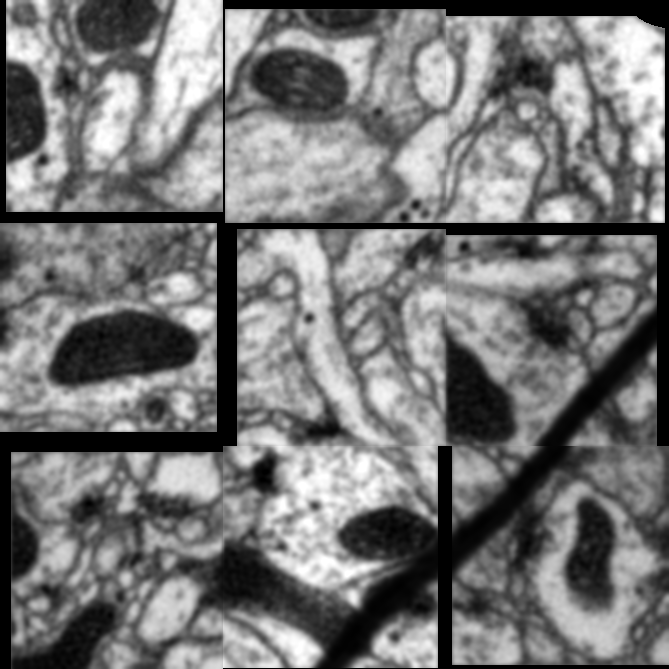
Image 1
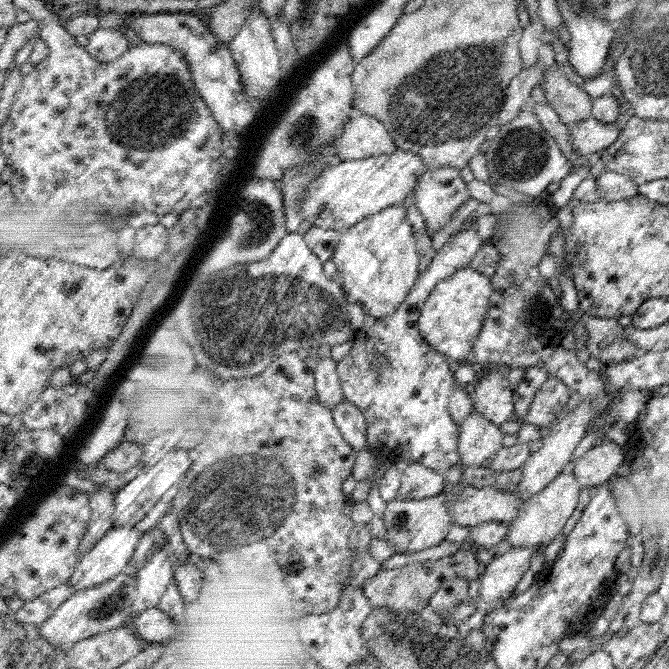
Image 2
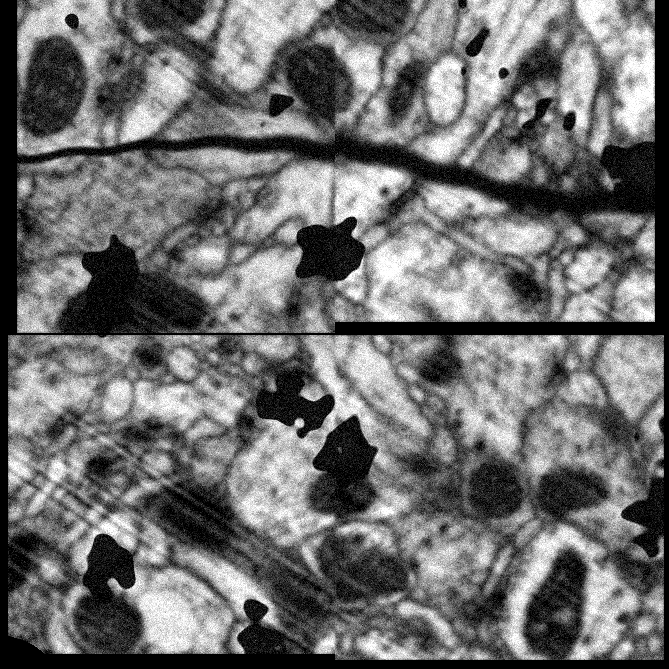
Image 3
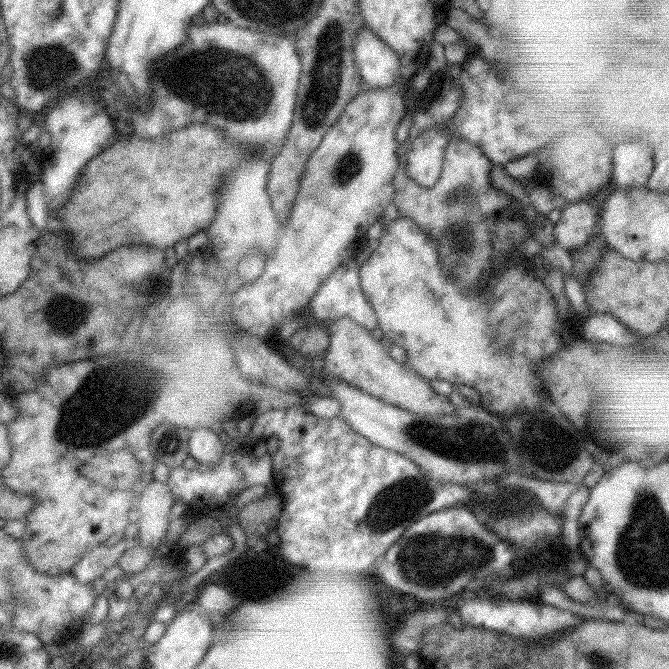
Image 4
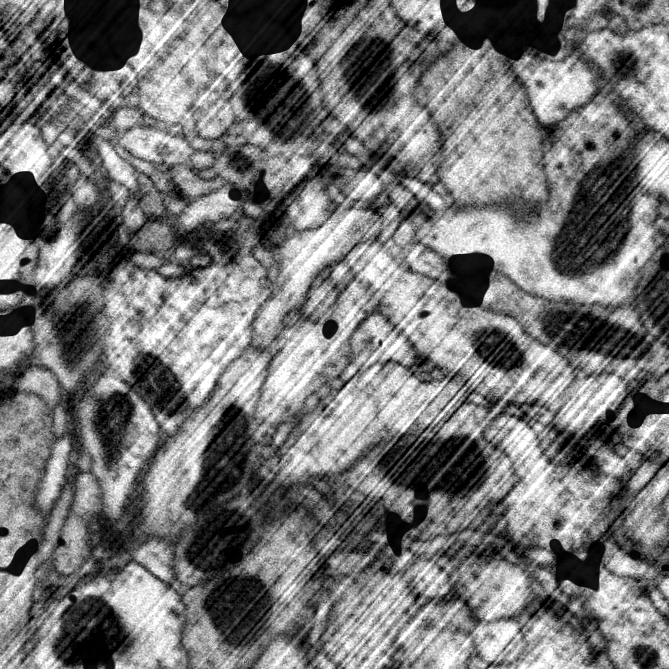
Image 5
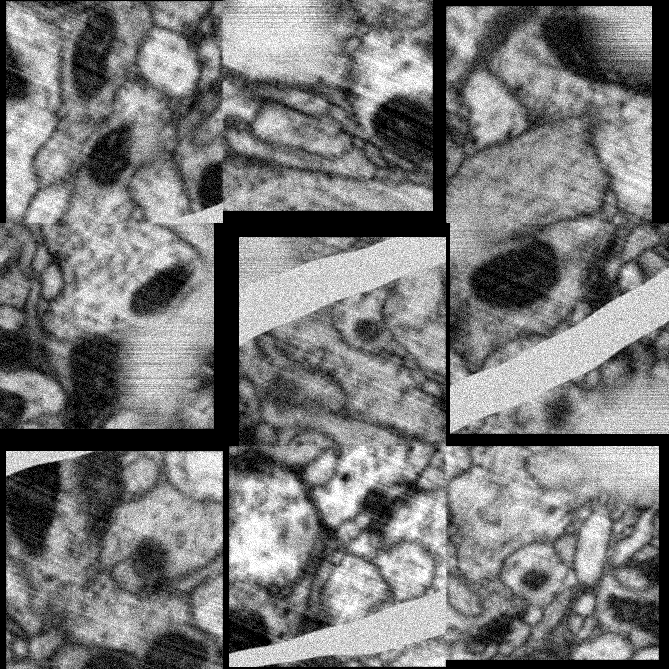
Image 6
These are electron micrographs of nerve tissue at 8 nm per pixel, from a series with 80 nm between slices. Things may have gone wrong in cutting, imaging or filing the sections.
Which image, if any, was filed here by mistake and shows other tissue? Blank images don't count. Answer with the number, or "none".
2

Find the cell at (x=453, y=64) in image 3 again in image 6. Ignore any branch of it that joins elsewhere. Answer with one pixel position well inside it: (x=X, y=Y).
(x=167, y=61)

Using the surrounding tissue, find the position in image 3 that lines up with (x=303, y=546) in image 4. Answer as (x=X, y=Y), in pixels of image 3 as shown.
(x=243, y=498)

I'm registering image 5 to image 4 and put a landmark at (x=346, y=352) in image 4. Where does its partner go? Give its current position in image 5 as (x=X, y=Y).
(x=316, y=345)

